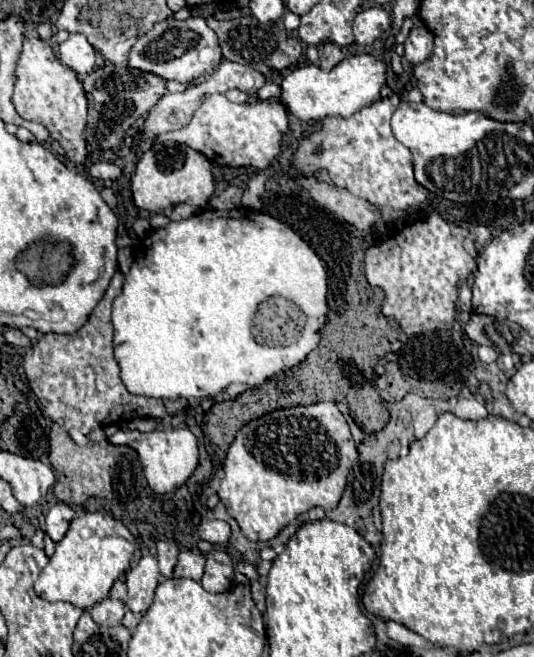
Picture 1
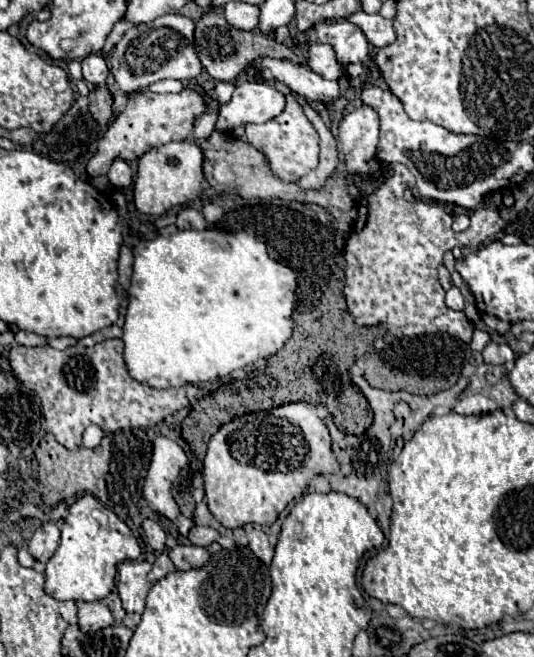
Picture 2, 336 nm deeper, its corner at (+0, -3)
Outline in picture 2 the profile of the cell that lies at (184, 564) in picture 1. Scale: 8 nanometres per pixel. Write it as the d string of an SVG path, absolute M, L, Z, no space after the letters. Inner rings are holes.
M163 550L163 552L157 556L157 560L153 562L153 570L147 574L147 580L153 584L153 582L161 580L163 576L167 576L167 574L173 572L173 570L175 570L175 566L173 566L171 558L167 556L167 550Z

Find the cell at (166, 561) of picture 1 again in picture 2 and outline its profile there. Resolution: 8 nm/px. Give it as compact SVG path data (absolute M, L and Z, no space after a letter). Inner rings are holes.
M147 518L147 520L143 520L141 528L143 528L145 536L147 536L149 546L151 546L153 550L161 552L161 550L165 548L165 530L163 530L157 522L153 522L153 520L149 520L149 518Z

